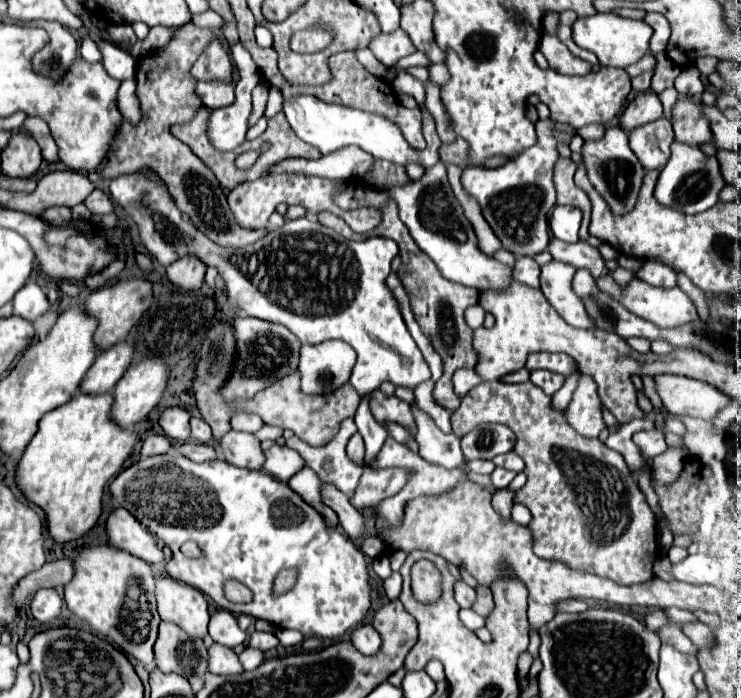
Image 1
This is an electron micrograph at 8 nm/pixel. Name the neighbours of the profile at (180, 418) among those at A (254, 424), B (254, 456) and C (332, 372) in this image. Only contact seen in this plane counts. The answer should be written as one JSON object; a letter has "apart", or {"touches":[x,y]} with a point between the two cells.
{"A":"apart","B":"apart","C":"apart"}

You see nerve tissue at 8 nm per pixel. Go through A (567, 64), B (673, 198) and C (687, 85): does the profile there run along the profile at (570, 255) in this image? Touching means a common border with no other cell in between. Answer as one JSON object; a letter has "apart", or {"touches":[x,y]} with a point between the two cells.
{"A":"apart","B":"apart","C":"apart"}

